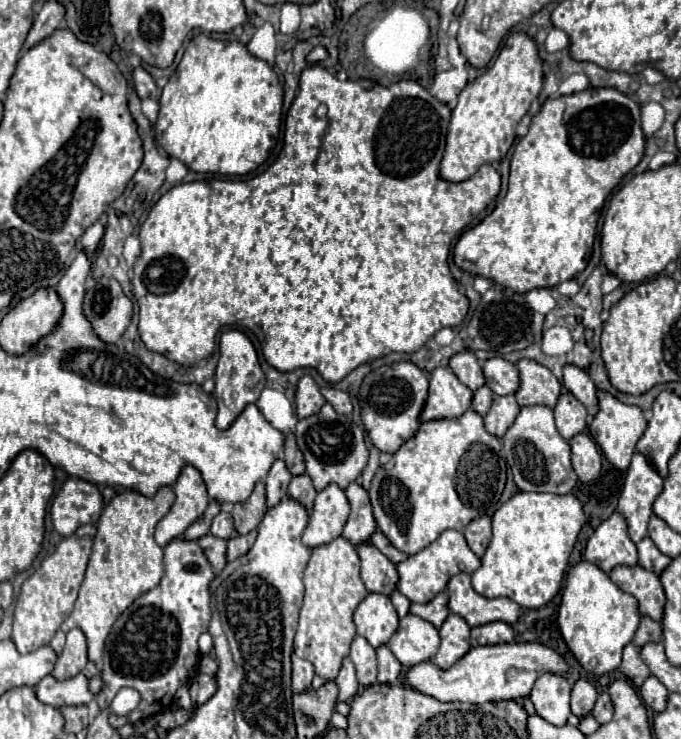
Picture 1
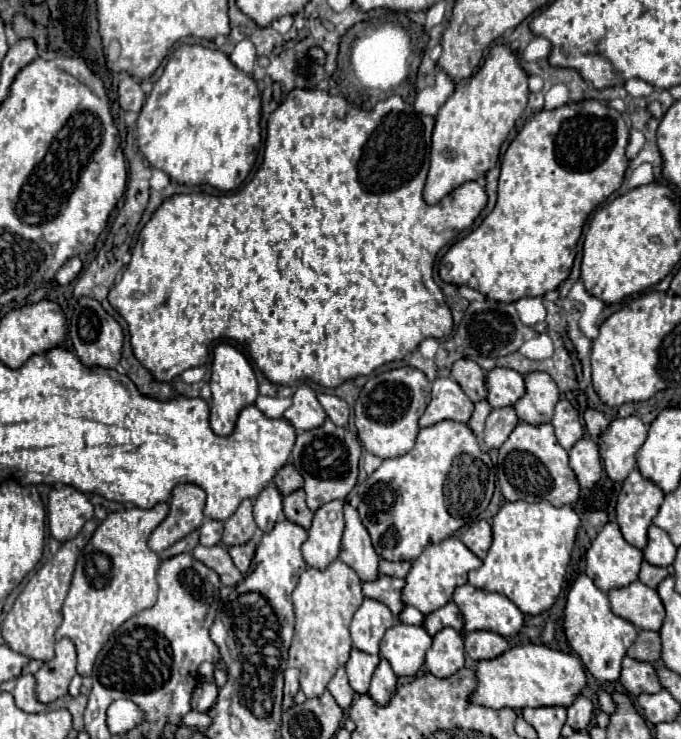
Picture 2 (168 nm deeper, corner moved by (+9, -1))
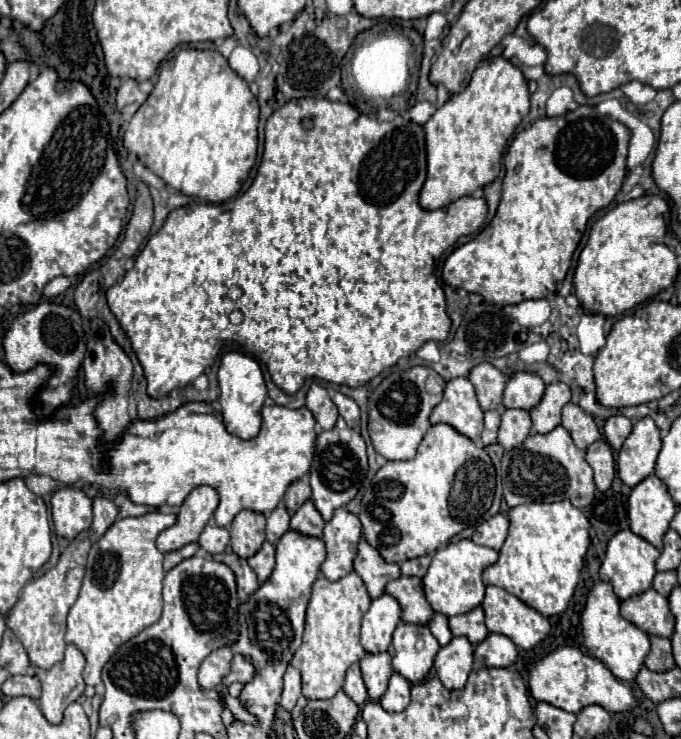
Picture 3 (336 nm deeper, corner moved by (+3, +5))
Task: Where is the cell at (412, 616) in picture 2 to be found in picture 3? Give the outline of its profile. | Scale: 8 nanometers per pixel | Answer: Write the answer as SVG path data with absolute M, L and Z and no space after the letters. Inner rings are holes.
M434 614L434 618L432 618L432 622L430 622L428 628L432 630L432 634L436 636L436 640L438 640L442 646L452 640L452 632L450 632L450 628L448 628L448 618L446 618L444 614Z

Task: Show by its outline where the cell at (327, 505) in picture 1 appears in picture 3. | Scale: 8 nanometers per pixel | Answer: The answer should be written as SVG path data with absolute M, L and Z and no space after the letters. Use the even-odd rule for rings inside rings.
M338 508L334 512L334 518L326 522L324 542L328 548L328 556L326 562L322 564L322 574L328 580L340 580L348 572L352 572L360 536L362 536L360 520L346 508Z

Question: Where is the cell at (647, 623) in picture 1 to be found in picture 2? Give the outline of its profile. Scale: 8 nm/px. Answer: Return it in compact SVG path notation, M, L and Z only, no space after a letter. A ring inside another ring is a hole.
M640 630L638 638L628 650L630 658L642 660L642 662L658 662L660 660L660 636L652 630Z

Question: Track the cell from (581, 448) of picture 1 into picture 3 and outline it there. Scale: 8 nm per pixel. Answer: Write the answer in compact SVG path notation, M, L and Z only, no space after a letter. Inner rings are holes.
M604 440L594 442L594 444L586 450L586 460L588 460L588 464L590 464L592 470L594 470L596 488L598 488L600 492L606 492L606 490L612 486L612 480L614 480L614 474L616 474L612 448L610 448Z

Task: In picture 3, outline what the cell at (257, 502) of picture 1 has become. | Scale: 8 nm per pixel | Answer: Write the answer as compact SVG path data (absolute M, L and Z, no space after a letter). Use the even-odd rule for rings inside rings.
M242 510L230 526L230 546L240 558L254 556L266 540L266 518L262 514Z

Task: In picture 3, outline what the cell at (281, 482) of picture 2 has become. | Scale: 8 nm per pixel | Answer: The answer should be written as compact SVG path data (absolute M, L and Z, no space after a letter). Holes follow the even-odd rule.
M306 478L296 480L296 482L286 490L284 506L286 506L286 508L288 508L288 512L292 514L292 512L296 512L304 502L308 502L308 500L310 500L310 494L312 494L312 490L310 490L308 480L306 480Z

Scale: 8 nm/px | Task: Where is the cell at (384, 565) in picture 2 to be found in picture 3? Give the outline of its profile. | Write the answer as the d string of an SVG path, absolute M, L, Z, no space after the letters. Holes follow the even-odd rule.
M420 556L420 558L414 558L414 560L406 560L402 562L402 576L416 576L416 578L424 578L424 572L428 570L428 564L430 564L430 556Z

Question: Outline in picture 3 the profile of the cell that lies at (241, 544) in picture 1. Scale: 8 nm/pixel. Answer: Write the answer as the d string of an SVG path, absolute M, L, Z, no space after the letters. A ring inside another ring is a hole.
M264 542L260 552L252 558L248 558L248 564L250 568L256 572L260 584L264 580L268 580L268 576L272 574L272 568L274 568L274 554L276 554L276 548L270 544L270 542Z

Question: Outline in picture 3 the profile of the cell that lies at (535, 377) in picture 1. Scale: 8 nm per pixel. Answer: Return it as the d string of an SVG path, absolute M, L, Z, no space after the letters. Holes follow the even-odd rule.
M562 382L546 386L542 402L530 410L534 432L548 434L562 424L562 408L570 402L570 388Z

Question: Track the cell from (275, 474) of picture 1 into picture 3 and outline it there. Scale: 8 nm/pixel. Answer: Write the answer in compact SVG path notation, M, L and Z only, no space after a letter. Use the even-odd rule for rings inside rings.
M278 506L274 512L266 514L266 540L270 544L276 546L276 542L280 540L280 536L284 536L284 532L290 530L290 514L284 506Z

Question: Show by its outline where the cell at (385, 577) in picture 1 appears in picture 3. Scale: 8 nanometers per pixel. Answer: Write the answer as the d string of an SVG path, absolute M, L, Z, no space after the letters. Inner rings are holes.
M400 576L386 586L386 592L392 594L402 606L402 622L408 624L430 624L434 610L428 600L424 600L424 584L420 578Z

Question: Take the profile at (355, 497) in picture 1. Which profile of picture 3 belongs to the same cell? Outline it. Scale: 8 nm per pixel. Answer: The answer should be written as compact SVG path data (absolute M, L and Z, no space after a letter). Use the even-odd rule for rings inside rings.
M364 538L358 544L358 556L354 560L354 570L366 584L370 598L382 596L386 592L386 584L400 576L400 566L384 562L380 552L372 548Z

